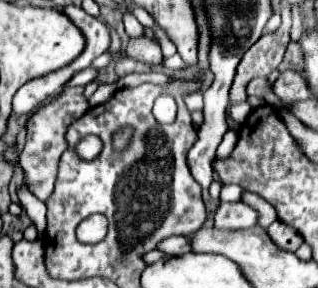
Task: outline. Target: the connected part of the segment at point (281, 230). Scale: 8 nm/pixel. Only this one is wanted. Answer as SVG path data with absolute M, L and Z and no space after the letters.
M281 221L271 223L271 227L267 227L267 233L269 233L271 241L273 241L279 249L283 249L283 251L295 253L295 251L301 247L301 237L299 237L291 227L287 227L287 225L281 223Z

